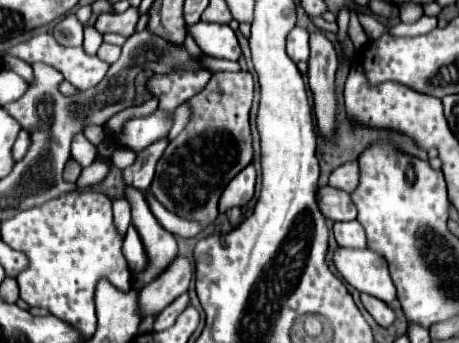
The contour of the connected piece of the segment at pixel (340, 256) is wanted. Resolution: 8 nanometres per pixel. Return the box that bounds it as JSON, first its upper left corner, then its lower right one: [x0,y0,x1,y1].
[334,246,396,302]

